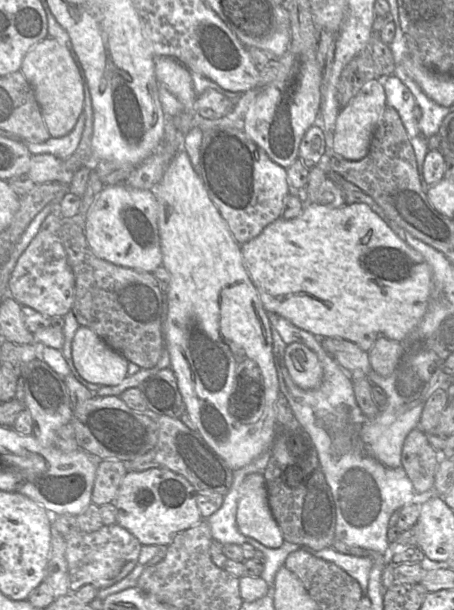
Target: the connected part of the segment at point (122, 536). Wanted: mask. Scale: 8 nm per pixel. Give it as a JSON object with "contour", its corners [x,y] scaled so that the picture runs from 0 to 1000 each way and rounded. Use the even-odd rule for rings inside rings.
{"contour":[[[260,859],[227,861],[209,872],[181,872],[170,869],[143,880],[143,915],[150,930],[152,969],[167,970],[189,957],[205,959],[214,967],[240,962],[273,946],[278,946],[304,925],[304,913],[313,893],[308,889],[275,866]]]}

